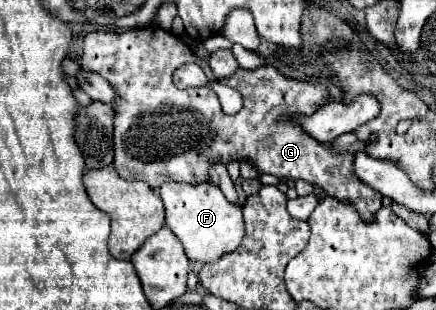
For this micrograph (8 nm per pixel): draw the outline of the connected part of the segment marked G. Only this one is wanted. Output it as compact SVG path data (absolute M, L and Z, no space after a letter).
M160 26L126 32L90 32L84 36L80 66L100 74L116 90L114 170L124 180L144 180L150 188L160 188L162 182L170 180L202 184L208 182L212 164L230 164L248 158L260 172L278 178L302 178L322 188L328 196L352 204L364 222L374 220L382 208L382 194L356 178L352 166L354 154L336 154L332 144L316 142L296 122L298 116L310 116L324 104L330 104L328 70L318 72L316 82L286 78L274 66L236 70L230 78L220 80L238 90L244 100L240 112L228 116L208 86L178 90L172 84L174 66L186 62L196 62L208 80L216 80L206 60L200 60L184 40Z

